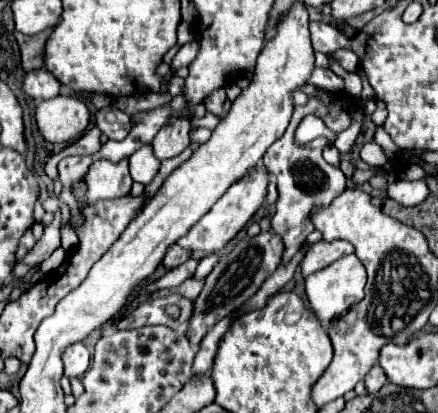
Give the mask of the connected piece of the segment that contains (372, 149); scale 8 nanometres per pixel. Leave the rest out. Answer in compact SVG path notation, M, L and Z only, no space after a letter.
M375 141L363 145L363 149L361 149L361 159L367 161L369 165L373 165L373 167L381 167L381 165L387 163L387 155L383 153L383 149L381 149Z

